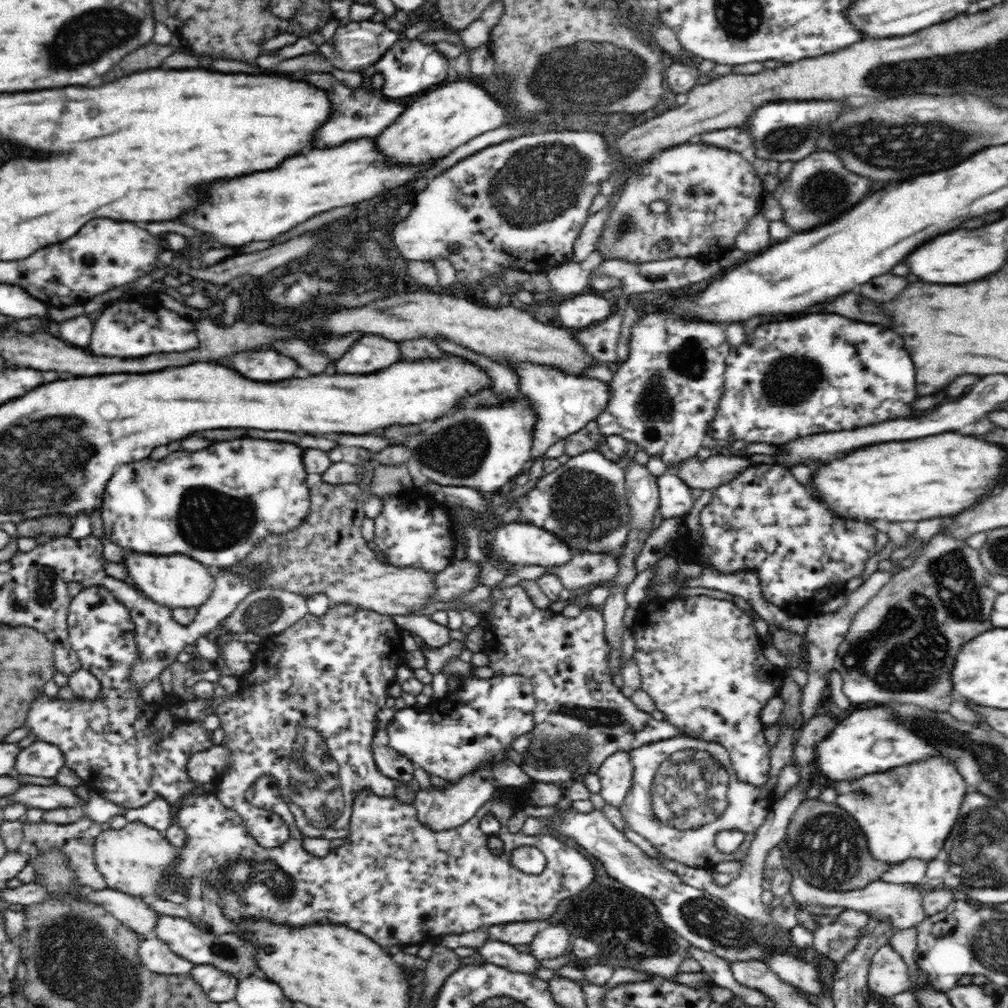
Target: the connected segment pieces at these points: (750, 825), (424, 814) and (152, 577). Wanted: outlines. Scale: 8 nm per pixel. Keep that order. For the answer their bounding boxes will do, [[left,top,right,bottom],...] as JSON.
[[618,726,798,872],[413,769,491,832],[126,554,215,610]]

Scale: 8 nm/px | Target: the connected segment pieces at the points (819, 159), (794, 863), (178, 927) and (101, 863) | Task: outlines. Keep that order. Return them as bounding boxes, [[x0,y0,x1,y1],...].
[[776,151,872,233],[782,800,890,892],[154,915,258,980],[95,822,182,903]]

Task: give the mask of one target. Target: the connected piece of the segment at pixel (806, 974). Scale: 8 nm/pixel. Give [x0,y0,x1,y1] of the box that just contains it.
[762,954,823,998]

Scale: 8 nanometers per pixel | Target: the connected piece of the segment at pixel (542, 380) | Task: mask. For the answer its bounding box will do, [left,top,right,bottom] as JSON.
[510,362,609,464]

